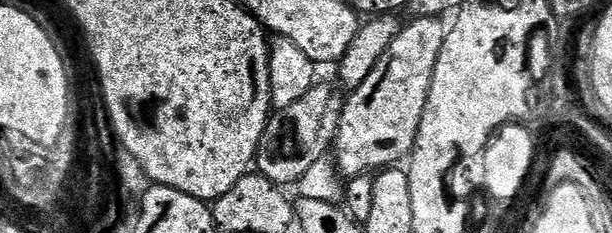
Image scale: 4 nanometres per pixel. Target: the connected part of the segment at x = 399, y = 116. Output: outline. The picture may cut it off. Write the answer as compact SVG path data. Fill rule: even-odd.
M417 17L409 22L413 23L406 22L402 26L399 37L395 37L395 41L391 41L391 49L387 49L387 53L383 53L383 57L379 57L379 65L375 65L375 69L371 69L367 81L363 81L363 85L356 87L346 98L337 137L331 148L332 158L342 176L352 177L380 172L382 169L400 164L413 150L415 137L419 133L419 121L423 117L423 109L427 105L435 65L439 61L439 53L443 49L447 27L446 24L441 24L444 22L440 18Z

